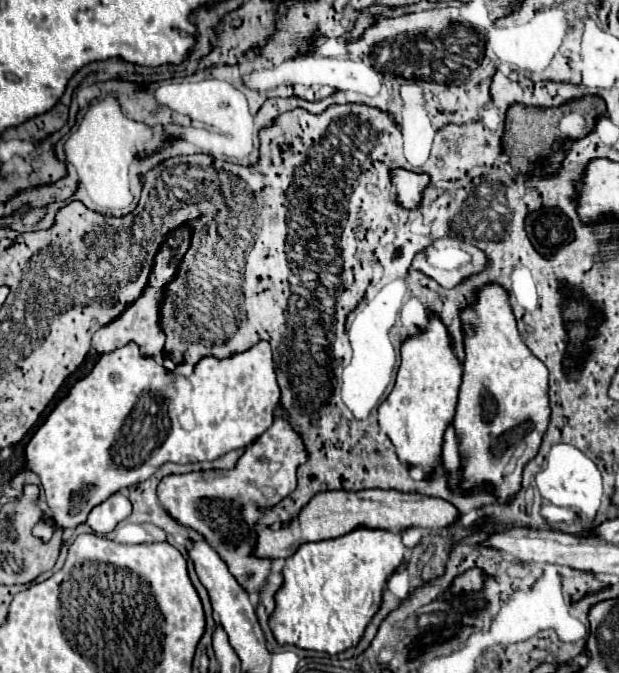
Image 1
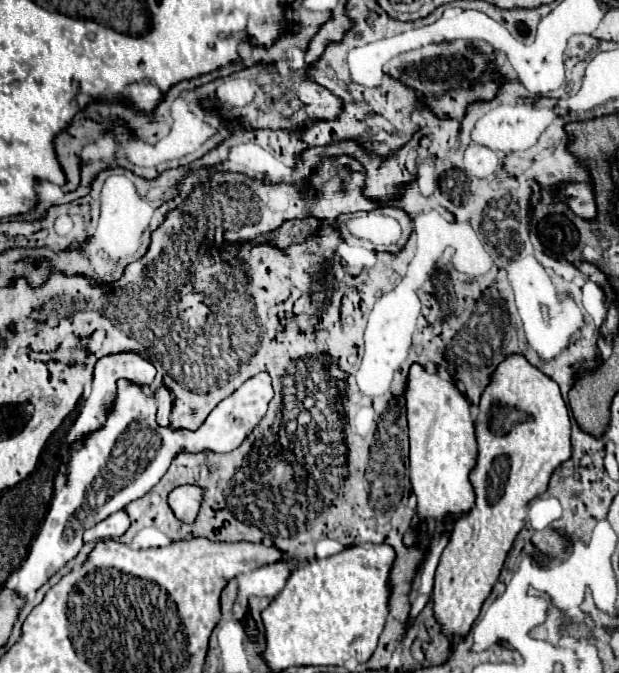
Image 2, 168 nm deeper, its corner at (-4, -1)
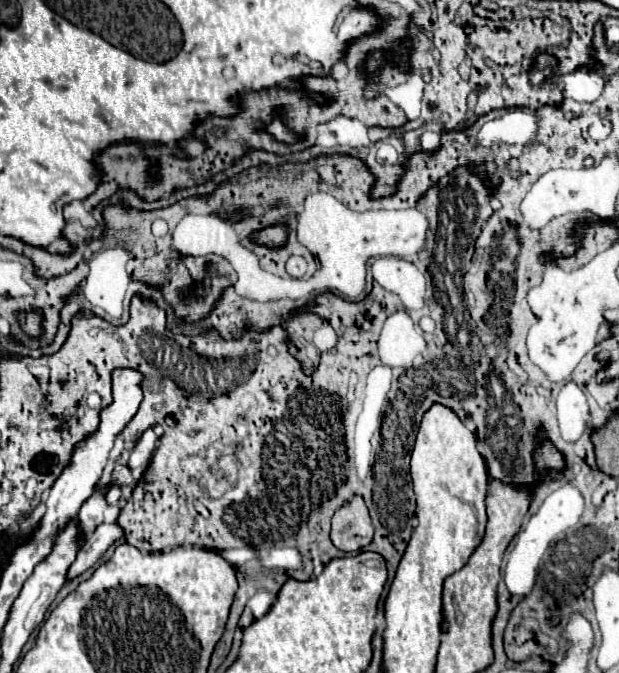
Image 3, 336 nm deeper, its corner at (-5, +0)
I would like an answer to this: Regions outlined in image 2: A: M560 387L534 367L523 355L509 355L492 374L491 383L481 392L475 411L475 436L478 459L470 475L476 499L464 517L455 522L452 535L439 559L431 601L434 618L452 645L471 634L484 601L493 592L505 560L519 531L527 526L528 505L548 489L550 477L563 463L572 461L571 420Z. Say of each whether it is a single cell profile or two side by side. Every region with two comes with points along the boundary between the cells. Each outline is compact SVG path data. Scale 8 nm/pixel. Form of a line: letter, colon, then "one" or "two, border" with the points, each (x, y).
A: one

